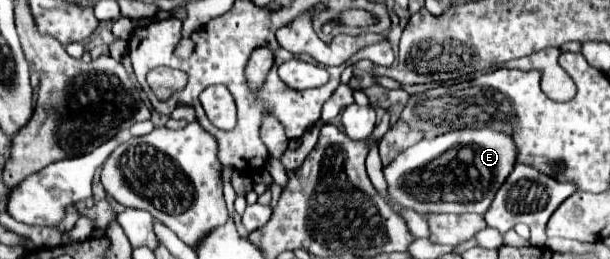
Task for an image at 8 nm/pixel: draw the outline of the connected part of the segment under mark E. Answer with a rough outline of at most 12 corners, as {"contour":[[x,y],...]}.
{"contour":[[491,127],[421,139],[383,167],[387,199],[483,215],[515,165]]}

